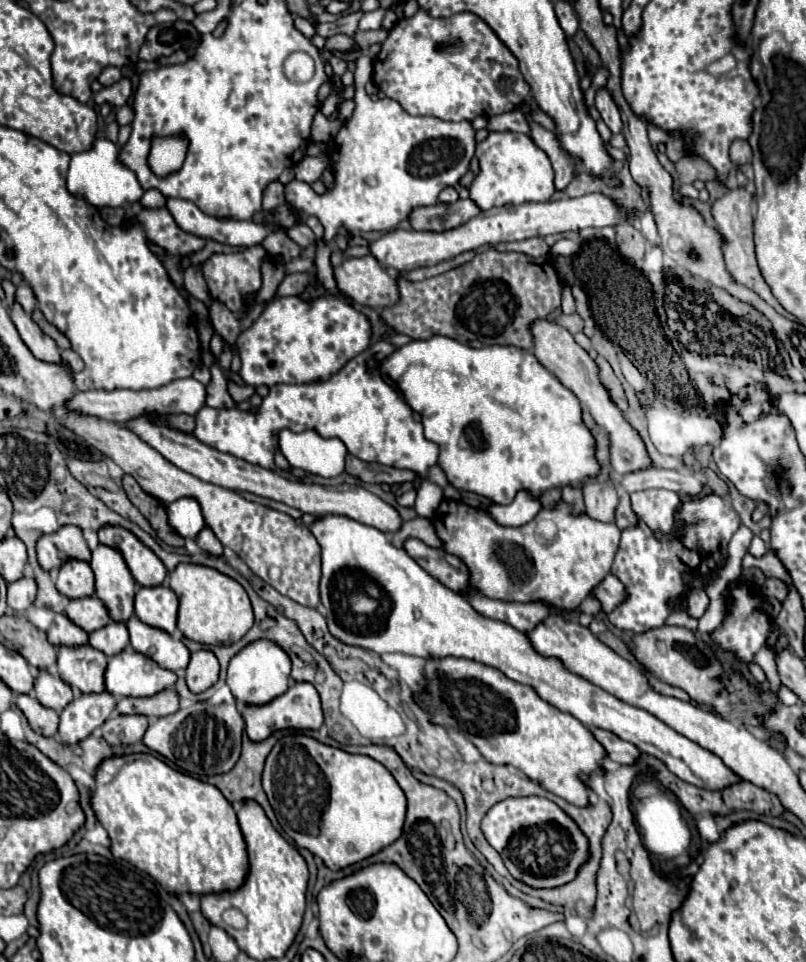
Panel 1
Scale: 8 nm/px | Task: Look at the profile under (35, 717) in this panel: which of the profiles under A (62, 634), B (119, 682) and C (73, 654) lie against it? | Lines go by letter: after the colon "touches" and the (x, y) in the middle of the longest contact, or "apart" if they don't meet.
A: apart
B: apart
C: apart

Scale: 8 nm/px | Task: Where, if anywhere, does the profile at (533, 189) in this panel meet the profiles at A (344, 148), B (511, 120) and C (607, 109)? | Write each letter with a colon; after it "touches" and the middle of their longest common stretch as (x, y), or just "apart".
A: touches (475, 152)
B: touches (510, 130)
C: apart

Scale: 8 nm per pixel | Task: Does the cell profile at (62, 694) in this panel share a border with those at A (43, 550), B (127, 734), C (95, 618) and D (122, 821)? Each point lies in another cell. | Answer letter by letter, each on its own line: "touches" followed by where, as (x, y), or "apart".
A: apart
B: apart
C: apart
D: apart

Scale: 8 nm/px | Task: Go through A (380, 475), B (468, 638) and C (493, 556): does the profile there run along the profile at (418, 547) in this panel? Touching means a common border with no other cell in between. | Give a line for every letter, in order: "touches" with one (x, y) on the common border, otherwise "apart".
A: apart
B: touches (428, 572)
C: touches (463, 563)

